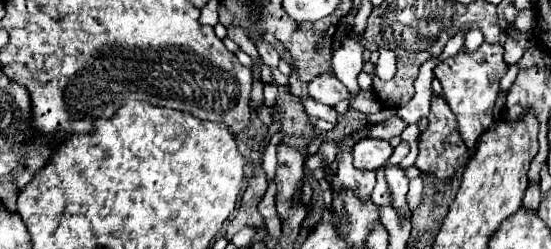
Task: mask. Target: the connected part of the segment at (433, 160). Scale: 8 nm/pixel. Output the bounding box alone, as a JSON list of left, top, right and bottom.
[415,94,469,180]

